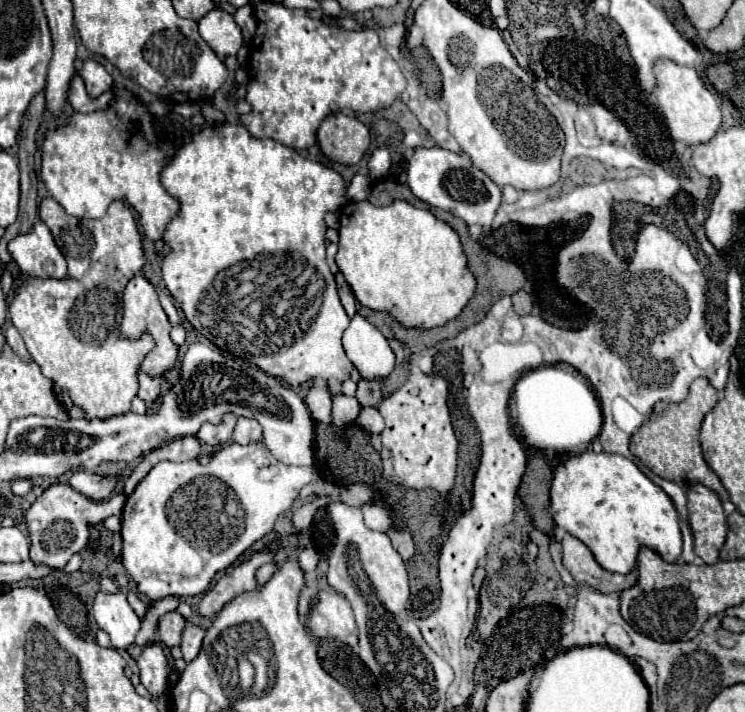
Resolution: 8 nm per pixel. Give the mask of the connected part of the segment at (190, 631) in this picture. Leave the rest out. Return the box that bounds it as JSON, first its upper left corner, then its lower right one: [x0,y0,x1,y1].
[180,623,206,663]

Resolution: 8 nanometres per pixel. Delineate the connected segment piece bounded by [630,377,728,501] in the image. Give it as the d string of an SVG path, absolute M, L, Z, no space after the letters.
M698 377L690 385L690 395L682 403L656 403L650 419L632 435L630 451L638 457L648 469L668 481L686 481L686 483L702 483L714 493L720 495L722 501L728 501L728 491L724 489L720 477L708 467L700 449L700 425L704 415L716 405L718 391L706 377Z

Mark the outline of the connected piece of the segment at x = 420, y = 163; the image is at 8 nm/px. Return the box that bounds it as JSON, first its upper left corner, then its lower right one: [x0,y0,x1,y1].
[406,147,500,229]

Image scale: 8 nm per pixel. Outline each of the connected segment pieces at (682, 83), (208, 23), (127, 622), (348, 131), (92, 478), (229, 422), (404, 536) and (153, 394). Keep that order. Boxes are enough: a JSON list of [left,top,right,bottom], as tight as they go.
[[654,59,722,145],[200,9,242,57],[94,591,140,649],[316,113,370,165],[70,471,120,501],[196,415,236,447],[390,529,414,559],[138,371,162,403]]

